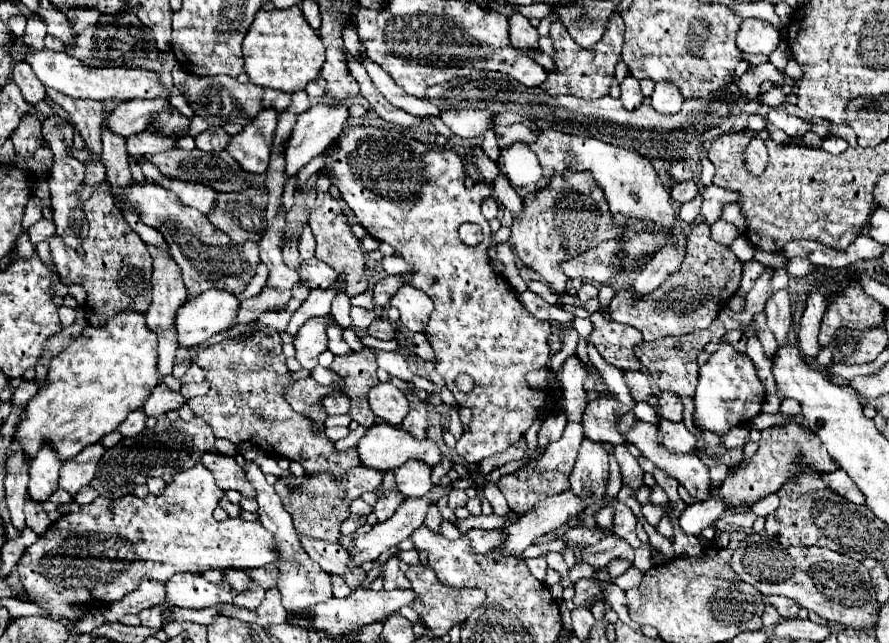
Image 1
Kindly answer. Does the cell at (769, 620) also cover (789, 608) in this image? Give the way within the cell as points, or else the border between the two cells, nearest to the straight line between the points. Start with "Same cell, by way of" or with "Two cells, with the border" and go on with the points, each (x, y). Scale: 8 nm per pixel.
Two cells, with the border (765, 602), (775, 605), (776, 609), (778, 610), (778, 613), (783, 618)

